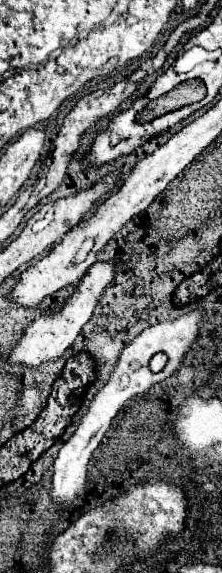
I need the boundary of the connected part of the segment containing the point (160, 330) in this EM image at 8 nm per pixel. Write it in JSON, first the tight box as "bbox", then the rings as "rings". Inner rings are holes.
{"bbox":[52,313,202,505],"rings":[[[188,313],[180,319],[168,321],[168,323],[158,323],[152,325],[148,329],[144,329],[132,343],[128,343],[124,347],[124,351],[118,357],[118,363],[108,379],[108,383],[94,395],[88,411],[82,415],[78,429],[74,431],[74,435],[64,443],[64,447],[58,453],[58,459],[54,461],[54,477],[52,477],[52,501],[54,503],[64,503],[64,505],[74,505],[76,497],[80,493],[84,493],[84,485],[86,485],[86,465],[94,453],[94,449],[100,445],[104,433],[110,429],[112,419],[116,417],[116,413],[120,411],[120,407],[134,395],[140,395],[144,391],[148,391],[152,385],[164,381],[166,377],[170,377],[178,365],[180,359],[186,355],[188,347],[192,345],[192,341],[198,335],[198,327],[202,323],[202,313]],[[156,353],[166,353],[168,355],[168,363],[160,373],[152,373],[150,371],[150,359]]]}

